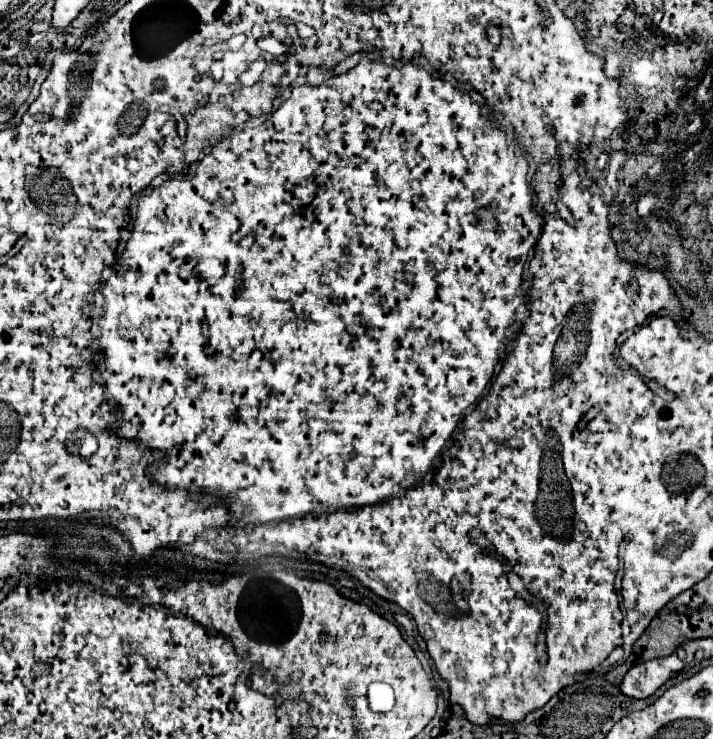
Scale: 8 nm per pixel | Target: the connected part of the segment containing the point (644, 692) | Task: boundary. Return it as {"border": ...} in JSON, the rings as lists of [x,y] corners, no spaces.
{"border":[[[677,651],[663,659],[651,659],[633,665],[621,683],[621,691],[635,699],[645,699],[667,681],[667,673],[677,673],[681,665],[683,659],[677,655]]]}

